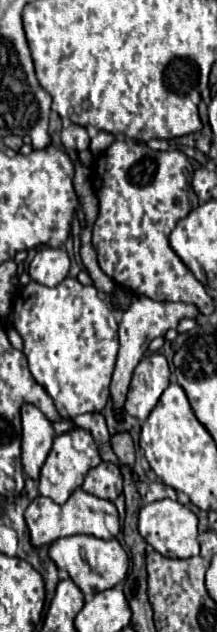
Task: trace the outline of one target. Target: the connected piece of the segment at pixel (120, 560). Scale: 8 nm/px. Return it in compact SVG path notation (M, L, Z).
M92 535L62 537L52 543L50 557L58 565L58 569L68 571L70 579L82 589L86 597L92 597L94 593L116 587L120 581L126 579L126 573L128 573L128 555L116 539L104 541Z

